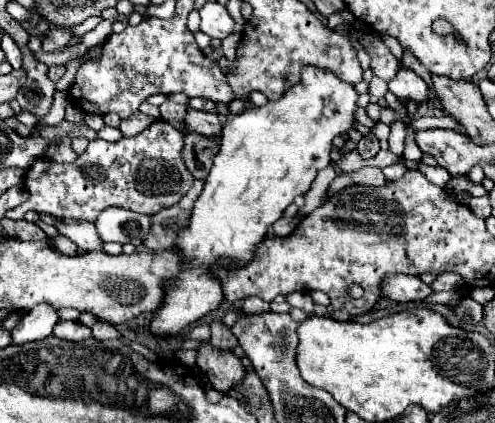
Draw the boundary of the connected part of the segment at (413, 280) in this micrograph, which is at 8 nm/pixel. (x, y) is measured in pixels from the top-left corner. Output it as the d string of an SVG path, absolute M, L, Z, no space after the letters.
M394 274L386 278L382 290L384 296L394 302L422 302L432 294L430 286L424 284L418 276L406 276L406 274Z

